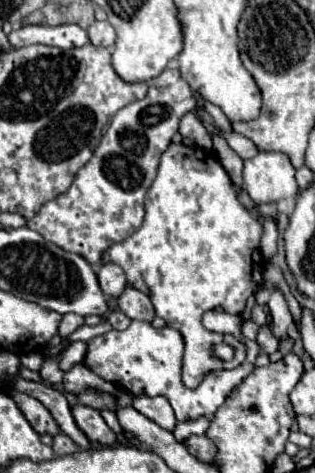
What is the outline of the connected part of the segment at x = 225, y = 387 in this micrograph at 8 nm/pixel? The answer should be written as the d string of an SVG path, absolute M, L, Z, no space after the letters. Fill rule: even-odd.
M209 310L205 314L205 328L219 332L219 334L233 334L239 342L247 346L247 358L241 366L233 370L213 370L207 372L203 382L195 388L189 390L181 382L181 366L183 366L183 336L179 330L165 326L165 328L153 328L149 322L133 320L127 330L111 330L101 336L95 336L93 340L87 342L87 354L83 364L99 374L103 380L109 380L117 384L119 388L125 388L127 392L135 396L157 396L163 394L173 410L177 420L197 420L199 416L213 418L217 408L225 402L229 392L253 370L253 362L259 354L259 346L255 340L247 340L241 334L241 318L227 314L223 310Z

